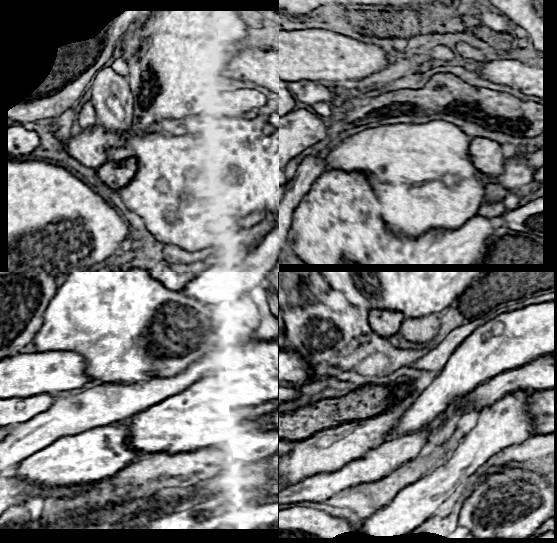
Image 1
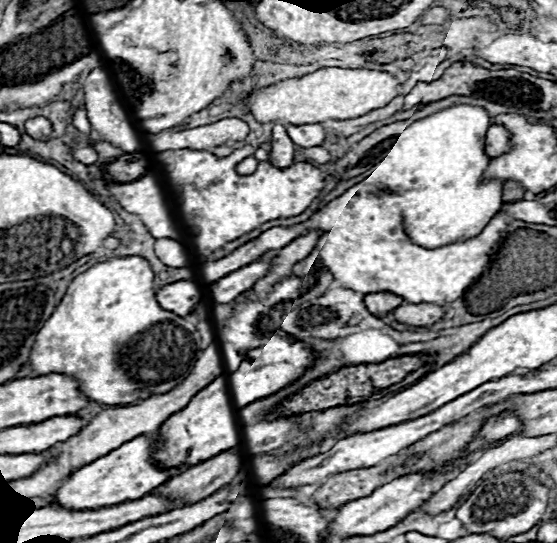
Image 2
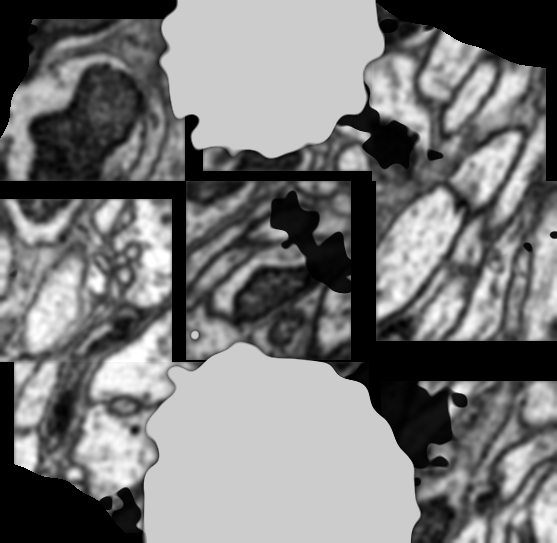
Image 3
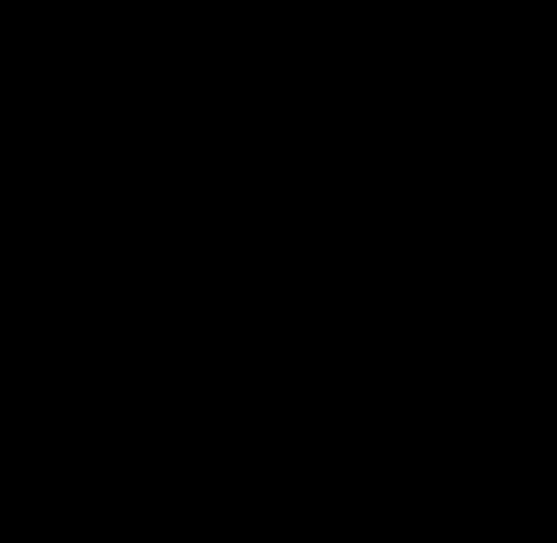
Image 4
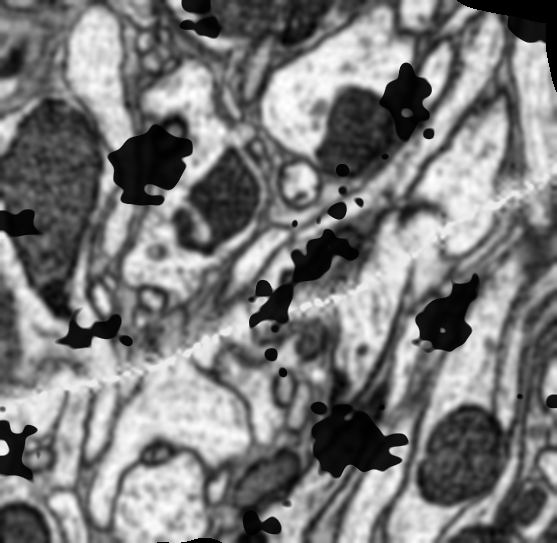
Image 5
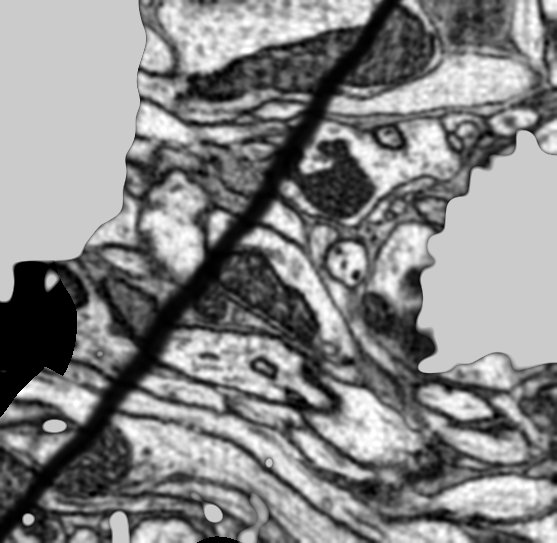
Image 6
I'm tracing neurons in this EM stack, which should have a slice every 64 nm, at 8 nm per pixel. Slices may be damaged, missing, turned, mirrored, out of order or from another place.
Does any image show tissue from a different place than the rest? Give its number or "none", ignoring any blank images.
none

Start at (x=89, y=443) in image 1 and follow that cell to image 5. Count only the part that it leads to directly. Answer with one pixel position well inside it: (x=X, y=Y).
(x=458, y=186)

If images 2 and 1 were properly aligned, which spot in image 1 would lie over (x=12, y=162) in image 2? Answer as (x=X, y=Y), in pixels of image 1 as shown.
(x=27, y=163)

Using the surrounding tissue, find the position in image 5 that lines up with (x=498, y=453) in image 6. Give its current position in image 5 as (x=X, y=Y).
(x=487, y=50)

